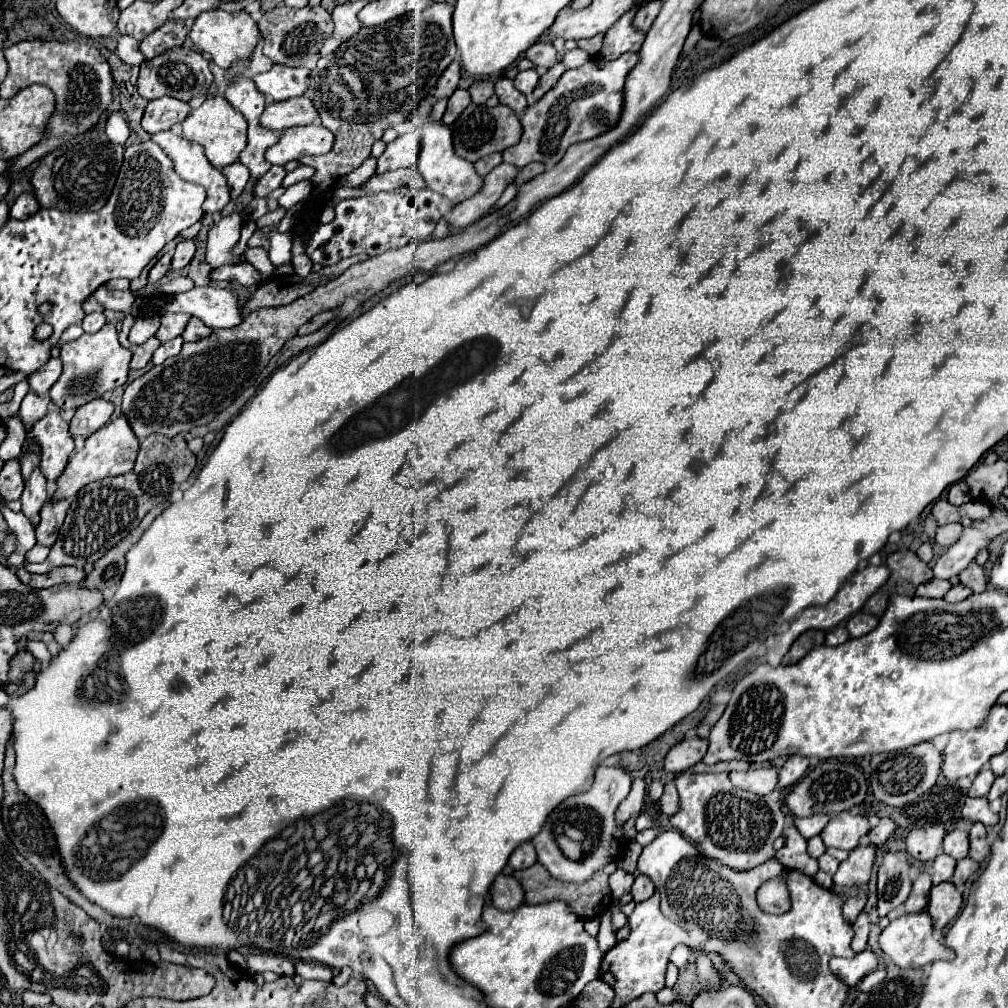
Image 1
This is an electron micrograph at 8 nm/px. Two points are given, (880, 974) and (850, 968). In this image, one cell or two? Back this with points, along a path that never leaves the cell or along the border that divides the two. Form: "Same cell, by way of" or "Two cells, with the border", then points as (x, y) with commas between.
Two cells, with the border (856, 986), (856, 984), (858, 982), (861, 982), (861, 980), (865, 976), (872, 973), (876, 968), (880, 966)

